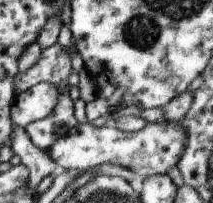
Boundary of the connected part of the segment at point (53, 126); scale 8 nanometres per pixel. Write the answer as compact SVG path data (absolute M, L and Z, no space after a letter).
M65 80L59 86L55 109L46 118L31 122L24 130L37 148L48 150L57 138L67 135L77 124L74 102L70 98L70 86Z

